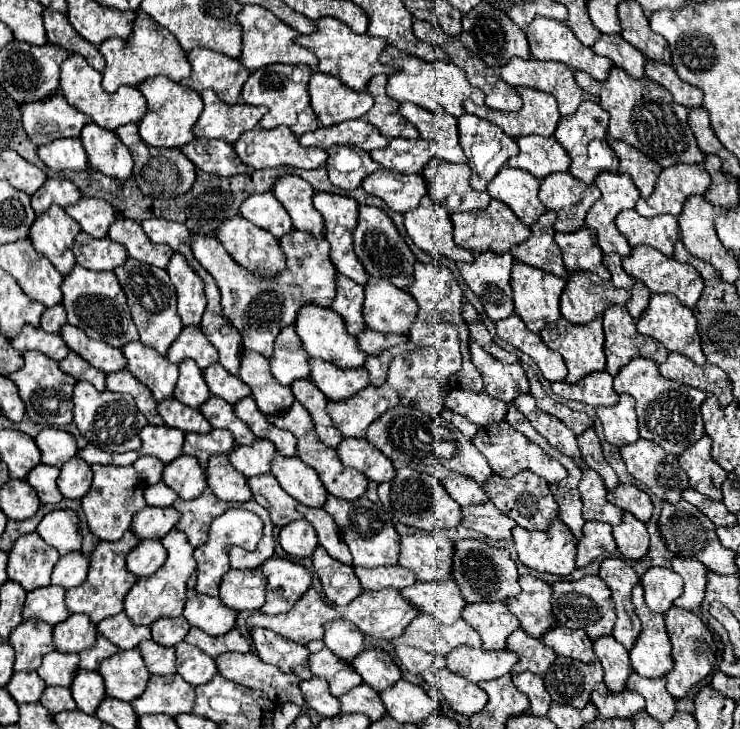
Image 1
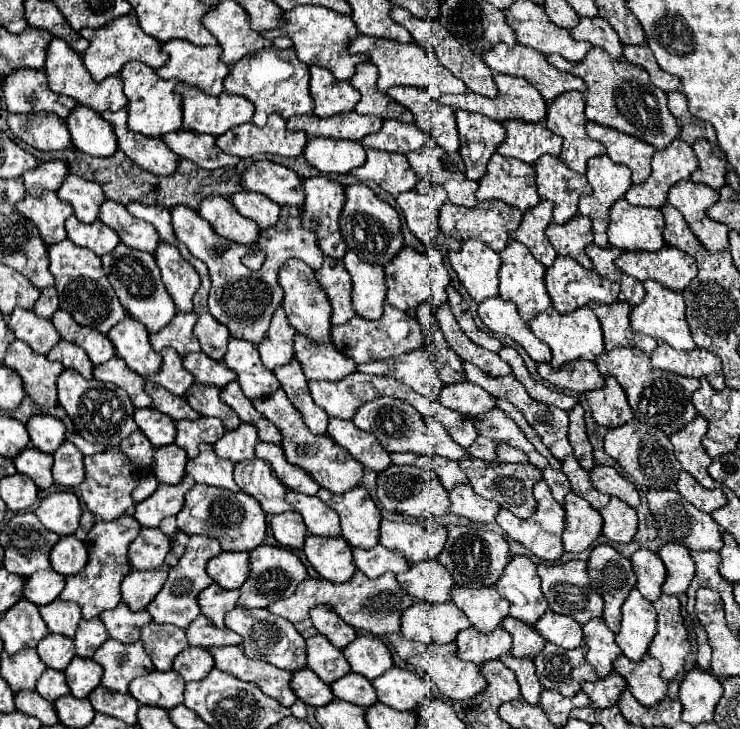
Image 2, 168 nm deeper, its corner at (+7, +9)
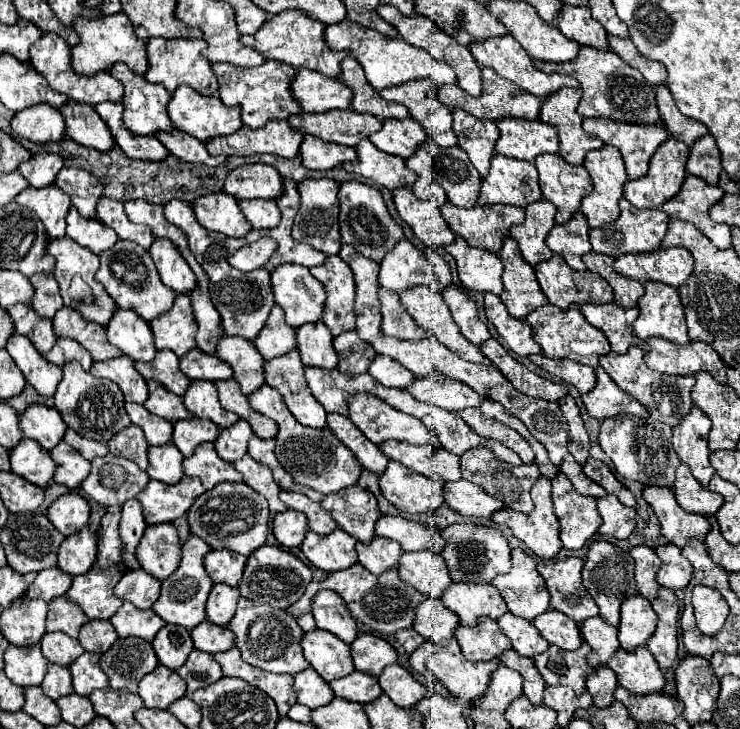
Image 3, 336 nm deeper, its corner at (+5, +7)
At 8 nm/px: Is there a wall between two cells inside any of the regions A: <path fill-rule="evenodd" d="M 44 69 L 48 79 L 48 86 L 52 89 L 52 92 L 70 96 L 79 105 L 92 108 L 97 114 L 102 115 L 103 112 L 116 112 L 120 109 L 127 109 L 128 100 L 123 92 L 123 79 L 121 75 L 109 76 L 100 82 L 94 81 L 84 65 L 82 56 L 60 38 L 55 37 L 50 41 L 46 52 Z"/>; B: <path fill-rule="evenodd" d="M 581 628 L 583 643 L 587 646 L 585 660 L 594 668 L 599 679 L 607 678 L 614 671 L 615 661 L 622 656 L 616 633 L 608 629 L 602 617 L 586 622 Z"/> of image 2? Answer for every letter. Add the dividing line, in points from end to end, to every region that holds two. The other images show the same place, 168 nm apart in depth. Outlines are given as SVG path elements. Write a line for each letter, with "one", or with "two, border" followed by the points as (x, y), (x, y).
A: one
B: one

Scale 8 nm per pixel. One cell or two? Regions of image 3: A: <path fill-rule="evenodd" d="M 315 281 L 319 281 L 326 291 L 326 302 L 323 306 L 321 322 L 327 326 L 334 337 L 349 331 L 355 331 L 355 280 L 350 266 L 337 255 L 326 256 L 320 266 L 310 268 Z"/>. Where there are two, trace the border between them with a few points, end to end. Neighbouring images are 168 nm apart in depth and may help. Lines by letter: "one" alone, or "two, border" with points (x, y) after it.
A: one

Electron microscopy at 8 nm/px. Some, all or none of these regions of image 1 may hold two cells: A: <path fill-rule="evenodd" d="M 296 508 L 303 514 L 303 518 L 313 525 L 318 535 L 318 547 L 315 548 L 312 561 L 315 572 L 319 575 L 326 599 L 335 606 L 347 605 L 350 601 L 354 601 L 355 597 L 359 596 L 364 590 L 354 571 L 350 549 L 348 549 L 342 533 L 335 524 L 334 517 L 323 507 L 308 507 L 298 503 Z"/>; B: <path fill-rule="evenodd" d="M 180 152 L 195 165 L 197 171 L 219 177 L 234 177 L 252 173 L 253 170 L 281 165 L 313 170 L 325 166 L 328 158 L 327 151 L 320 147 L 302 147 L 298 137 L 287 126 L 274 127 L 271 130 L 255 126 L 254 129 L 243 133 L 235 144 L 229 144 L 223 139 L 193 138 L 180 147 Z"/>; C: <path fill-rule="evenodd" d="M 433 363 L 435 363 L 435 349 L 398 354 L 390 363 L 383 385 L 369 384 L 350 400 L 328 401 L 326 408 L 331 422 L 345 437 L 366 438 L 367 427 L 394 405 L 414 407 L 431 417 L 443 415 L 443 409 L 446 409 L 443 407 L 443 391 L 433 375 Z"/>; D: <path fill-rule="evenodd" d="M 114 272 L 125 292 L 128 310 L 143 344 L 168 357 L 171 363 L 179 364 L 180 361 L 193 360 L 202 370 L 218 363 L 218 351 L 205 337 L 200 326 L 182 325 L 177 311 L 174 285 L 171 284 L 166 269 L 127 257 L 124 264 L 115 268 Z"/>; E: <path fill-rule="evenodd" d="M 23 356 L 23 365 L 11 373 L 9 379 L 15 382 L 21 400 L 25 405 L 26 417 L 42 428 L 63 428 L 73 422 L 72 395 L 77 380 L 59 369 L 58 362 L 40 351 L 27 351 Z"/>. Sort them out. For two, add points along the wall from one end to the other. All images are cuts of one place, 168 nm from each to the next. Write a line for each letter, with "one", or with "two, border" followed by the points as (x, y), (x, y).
A: two, border (318, 544), (335, 559), (340, 560), (344, 564), (351, 565)
B: two, border (233, 144), (232, 148), (236, 156), (253, 169)
C: one
D: two, border (183, 325), (166, 350), (166, 355)
E: one

